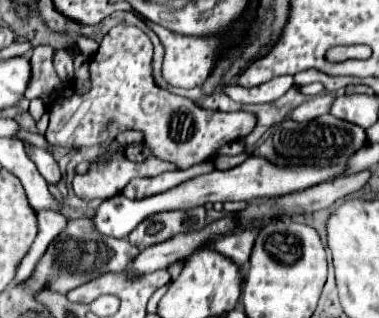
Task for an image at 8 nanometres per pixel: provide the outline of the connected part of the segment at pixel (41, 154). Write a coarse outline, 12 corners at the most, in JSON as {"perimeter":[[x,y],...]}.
{"perimeter":[[32,148],[34,160],[44,180],[56,186],[62,180],[62,172],[52,154],[42,148]]}

